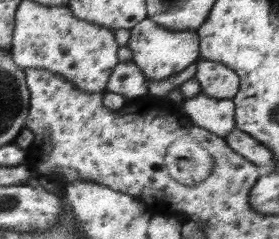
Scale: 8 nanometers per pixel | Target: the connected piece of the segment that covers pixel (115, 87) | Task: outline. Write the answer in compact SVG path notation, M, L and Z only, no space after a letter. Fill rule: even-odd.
M120 61L107 80L106 91L133 100L148 93L147 79L135 62Z

